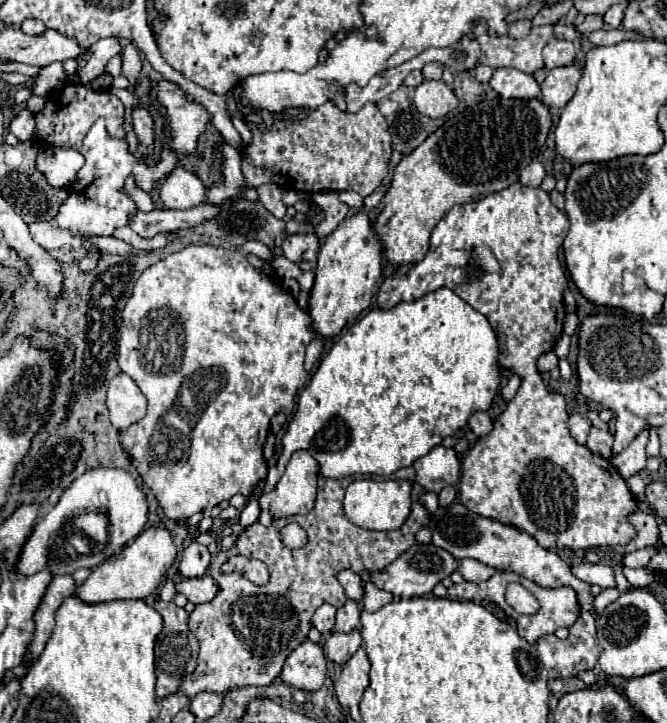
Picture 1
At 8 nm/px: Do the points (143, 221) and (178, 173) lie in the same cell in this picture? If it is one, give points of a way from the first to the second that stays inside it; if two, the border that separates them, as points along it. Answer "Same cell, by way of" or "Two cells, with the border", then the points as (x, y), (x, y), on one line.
Two cells, with the border (162, 207), (165, 209), (172, 210), (187, 210), (188, 208), (193, 208), (194, 206), (198, 206), (198, 204), (204, 203)

